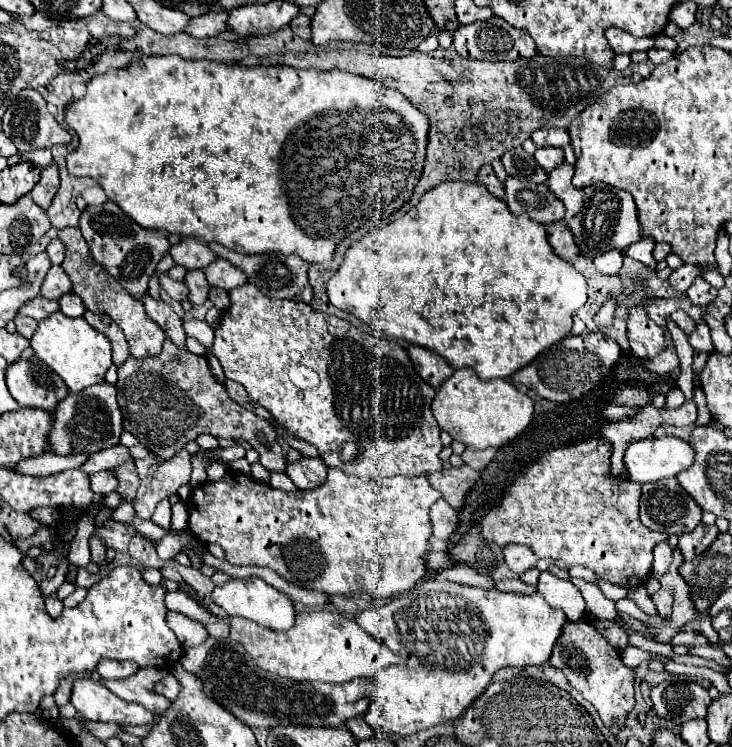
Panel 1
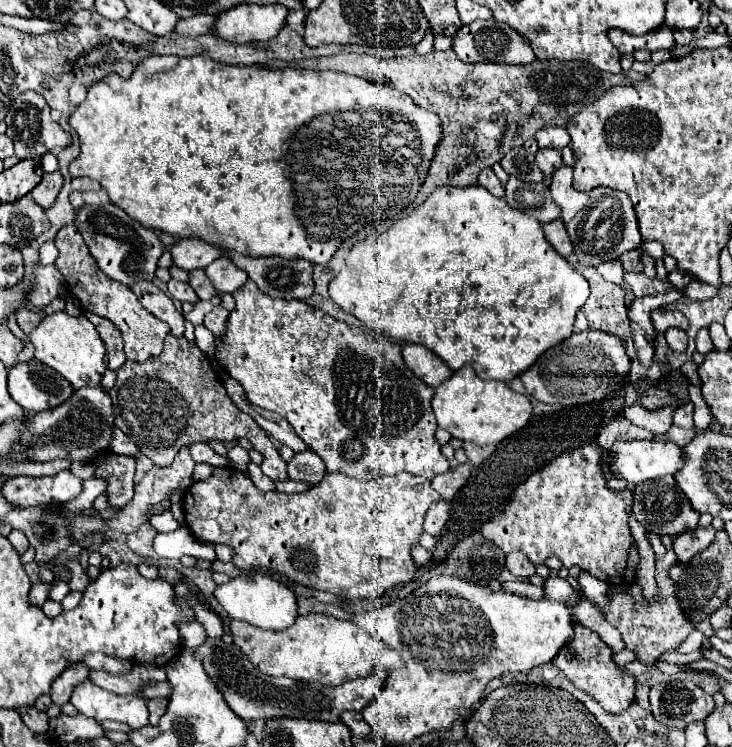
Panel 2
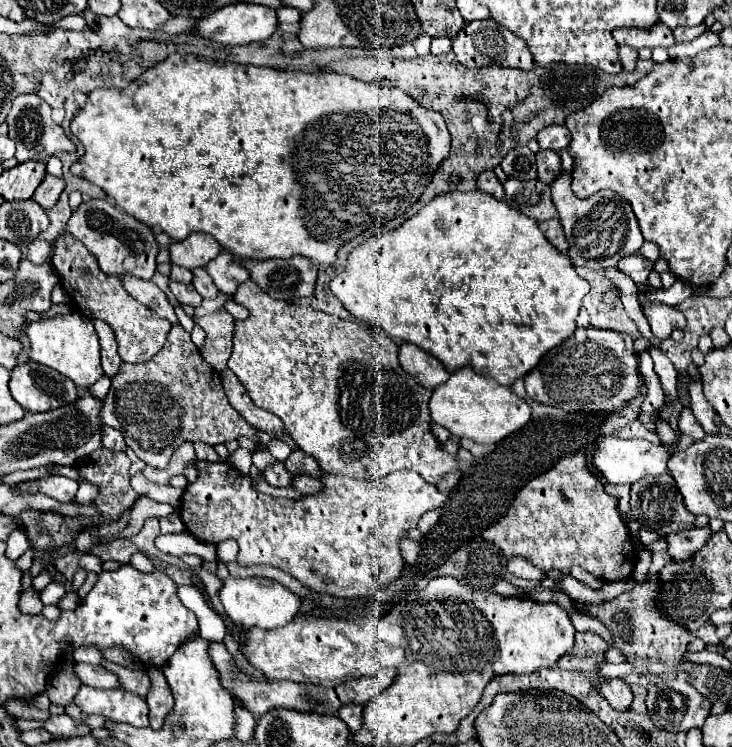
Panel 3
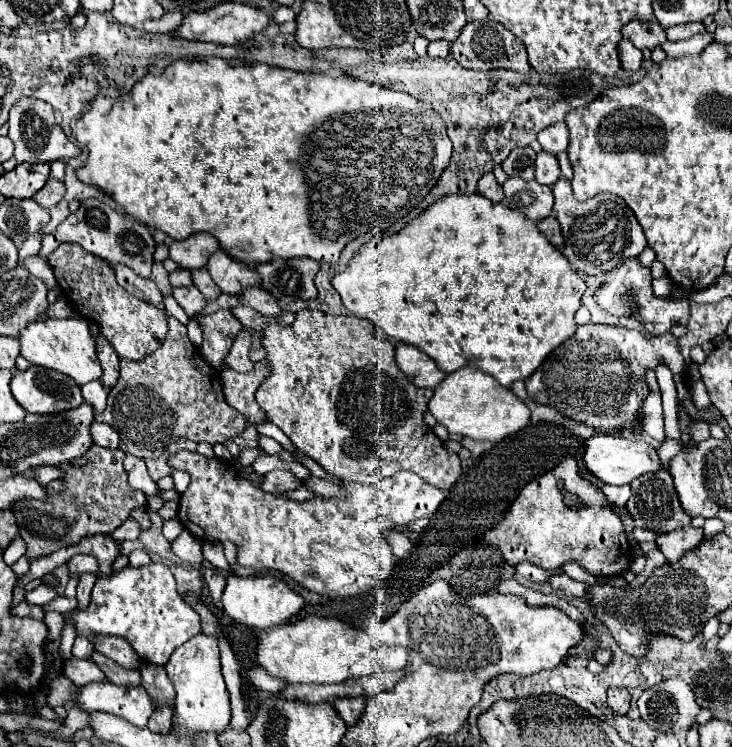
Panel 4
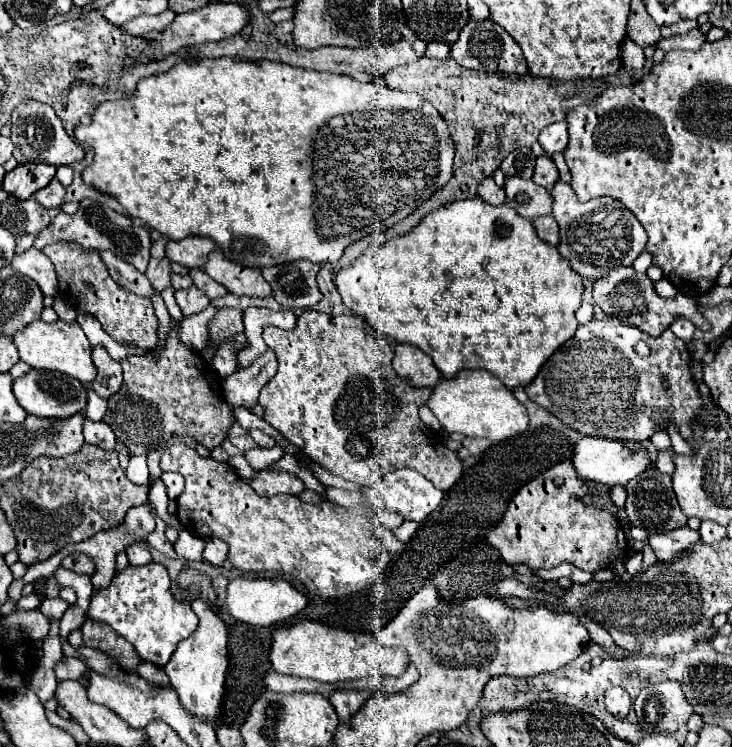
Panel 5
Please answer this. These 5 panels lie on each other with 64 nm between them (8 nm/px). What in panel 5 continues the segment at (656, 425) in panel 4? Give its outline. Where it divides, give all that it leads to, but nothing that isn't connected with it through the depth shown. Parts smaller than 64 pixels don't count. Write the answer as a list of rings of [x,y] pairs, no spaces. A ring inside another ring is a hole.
[[[660,424],[654,426],[654,434],[652,434],[650,440],[654,442],[654,446],[656,446],[658,450],[666,450],[666,448],[670,448],[670,438],[668,438],[664,426],[660,426]]]

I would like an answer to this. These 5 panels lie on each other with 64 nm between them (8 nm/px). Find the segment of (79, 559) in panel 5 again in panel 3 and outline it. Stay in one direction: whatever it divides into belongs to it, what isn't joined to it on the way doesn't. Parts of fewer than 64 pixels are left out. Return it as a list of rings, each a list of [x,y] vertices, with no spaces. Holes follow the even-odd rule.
[[[84,554],[82,560],[80,560],[80,568],[88,568],[88,570],[100,574],[102,572],[102,560],[94,554]]]

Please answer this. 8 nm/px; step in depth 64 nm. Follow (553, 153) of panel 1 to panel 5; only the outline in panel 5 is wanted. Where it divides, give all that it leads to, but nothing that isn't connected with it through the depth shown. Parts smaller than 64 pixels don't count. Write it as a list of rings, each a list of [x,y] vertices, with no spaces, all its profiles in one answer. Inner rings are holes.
[[[548,154],[538,156],[532,180],[536,184],[540,184],[540,186],[546,186],[546,188],[550,188],[550,186],[554,186],[558,182],[558,168],[552,162],[552,158],[548,158]]]

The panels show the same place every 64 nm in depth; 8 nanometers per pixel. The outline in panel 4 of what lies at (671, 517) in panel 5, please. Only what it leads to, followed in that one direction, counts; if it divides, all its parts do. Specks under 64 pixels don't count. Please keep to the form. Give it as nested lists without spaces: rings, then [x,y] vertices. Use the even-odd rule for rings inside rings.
[[[660,470],[660,472],[656,472],[656,476],[640,476],[640,480],[634,480],[630,484],[630,488],[632,488],[632,496],[630,496],[626,508],[638,528],[648,528],[656,534],[666,534],[670,530],[690,524],[692,518],[684,512],[684,508],[680,508],[680,500],[676,496],[674,482],[672,482],[672,476],[668,470]]]

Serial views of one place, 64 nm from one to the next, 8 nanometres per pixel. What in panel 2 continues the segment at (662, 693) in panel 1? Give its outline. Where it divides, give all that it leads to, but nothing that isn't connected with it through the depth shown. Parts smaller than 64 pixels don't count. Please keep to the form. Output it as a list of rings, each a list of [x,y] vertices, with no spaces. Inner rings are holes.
[[[664,680],[650,688],[650,704],[652,704],[652,714],[658,722],[684,730],[686,724],[704,720],[708,712],[712,712],[714,698],[706,694],[700,686],[696,686],[692,680]]]

